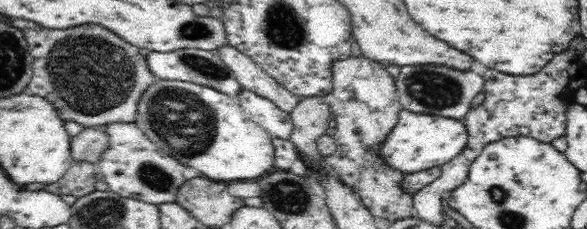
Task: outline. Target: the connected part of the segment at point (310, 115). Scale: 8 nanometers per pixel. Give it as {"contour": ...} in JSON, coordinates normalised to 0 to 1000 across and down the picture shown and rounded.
{"contour":[[[550,419],[520,424],[508,445],[508,467],[494,493],[499,568],[492,611],[501,629],[509,694],[521,729],[518,773],[528,751],[555,751],[567,764],[569,747],[555,716],[538,611],[555,590],[559,528],[566,515],[559,428]]]}

